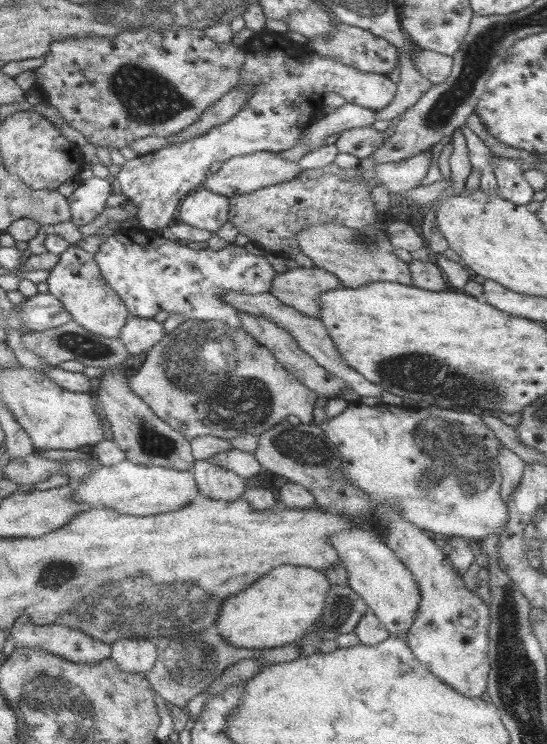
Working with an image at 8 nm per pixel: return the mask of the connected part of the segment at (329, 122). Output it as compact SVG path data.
M347 102L336 107L335 112L311 122L302 131L298 144L306 142L310 150L316 150L332 134L341 134L342 131L350 128L370 127L376 122L376 112L377 110Z

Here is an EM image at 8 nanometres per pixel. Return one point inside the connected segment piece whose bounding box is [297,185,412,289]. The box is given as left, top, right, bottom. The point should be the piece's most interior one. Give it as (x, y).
(357, 258)

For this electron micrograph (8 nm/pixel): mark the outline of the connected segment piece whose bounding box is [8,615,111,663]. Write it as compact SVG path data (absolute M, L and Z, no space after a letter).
M28 615L19 616L8 631L15 647L38 647L75 663L95 663L111 656L111 644L92 638L80 629L68 628L66 625L35 625Z

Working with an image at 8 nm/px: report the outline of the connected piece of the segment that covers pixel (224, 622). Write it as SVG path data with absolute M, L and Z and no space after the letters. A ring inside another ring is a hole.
M284 564L248 585L246 590L228 596L221 604L215 632L230 645L247 653L297 642L306 629L324 612L326 595L332 588L327 576L309 567Z

